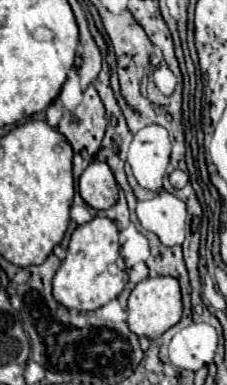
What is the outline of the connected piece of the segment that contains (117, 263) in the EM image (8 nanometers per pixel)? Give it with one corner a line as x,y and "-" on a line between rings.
96,216
90,222
78,226
70,238
66,260
60,264
54,276
54,298
68,310
92,312
114,300
126,286
128,272
124,258
120,256
118,228
112,220

